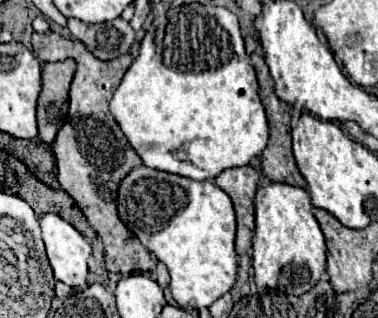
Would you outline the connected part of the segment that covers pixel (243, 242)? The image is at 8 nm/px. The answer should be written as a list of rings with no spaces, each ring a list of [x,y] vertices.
[[[240,166],[220,172],[216,186],[222,188],[234,202],[238,234],[236,234],[236,252],[244,256],[252,248],[254,234],[254,194],[258,184],[258,172],[252,166]]]

